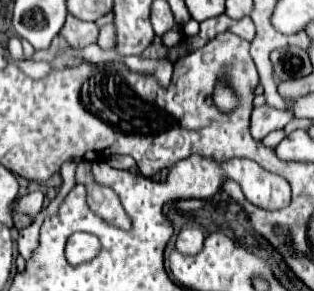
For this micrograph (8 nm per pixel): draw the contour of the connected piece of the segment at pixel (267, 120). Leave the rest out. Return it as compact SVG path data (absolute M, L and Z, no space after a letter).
M267 105L257 107L257 109L251 111L251 123L249 123L251 137L257 139L257 141L261 141L267 133L271 133L275 129L283 129L291 119L293 119L291 111L271 109Z

